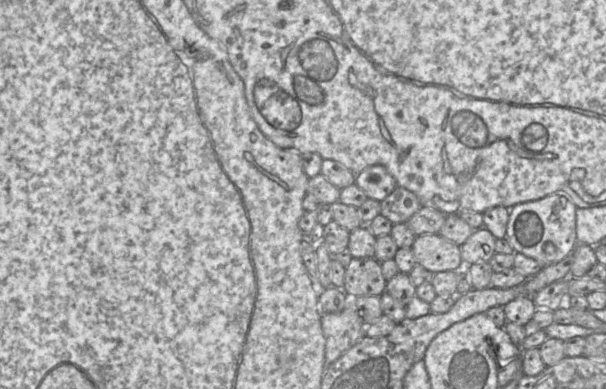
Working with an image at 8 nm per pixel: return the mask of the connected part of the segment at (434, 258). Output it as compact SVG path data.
M440 234L416 236L411 249L416 264L433 273L459 271L464 267L460 246Z

